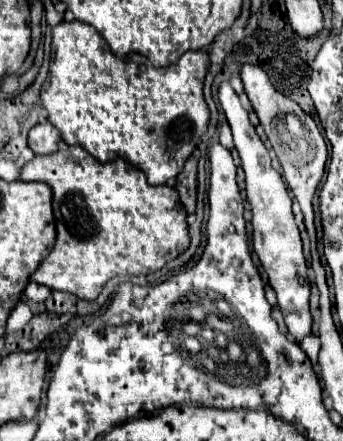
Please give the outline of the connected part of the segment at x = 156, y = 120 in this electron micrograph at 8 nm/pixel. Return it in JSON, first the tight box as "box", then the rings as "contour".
{"box":[41,20,209,184],"contour":[[[71,20],[71,22],[61,22],[53,28],[53,44],[51,44],[51,68],[49,68],[49,76],[41,88],[41,104],[47,108],[49,112],[49,120],[51,124],[55,124],[55,128],[59,128],[61,136],[63,136],[63,142],[67,144],[79,144],[83,146],[93,158],[97,158],[99,162],[111,162],[115,158],[123,158],[127,160],[129,164],[133,164],[135,168],[143,170],[149,184],[165,184],[169,178],[175,178],[183,166],[185,166],[185,160],[191,156],[191,152],[197,148],[197,142],[199,138],[207,132],[209,128],[209,108],[203,100],[203,80],[205,80],[205,74],[207,74],[207,68],[209,68],[209,54],[207,52],[185,52],[175,64],[171,66],[165,66],[165,68],[157,68],[153,66],[145,56],[139,56],[139,54],[129,54],[129,56],[115,56],[111,52],[111,48],[107,46],[105,38],[91,26],[91,24],[85,24],[85,22],[79,22],[79,20]]]}

